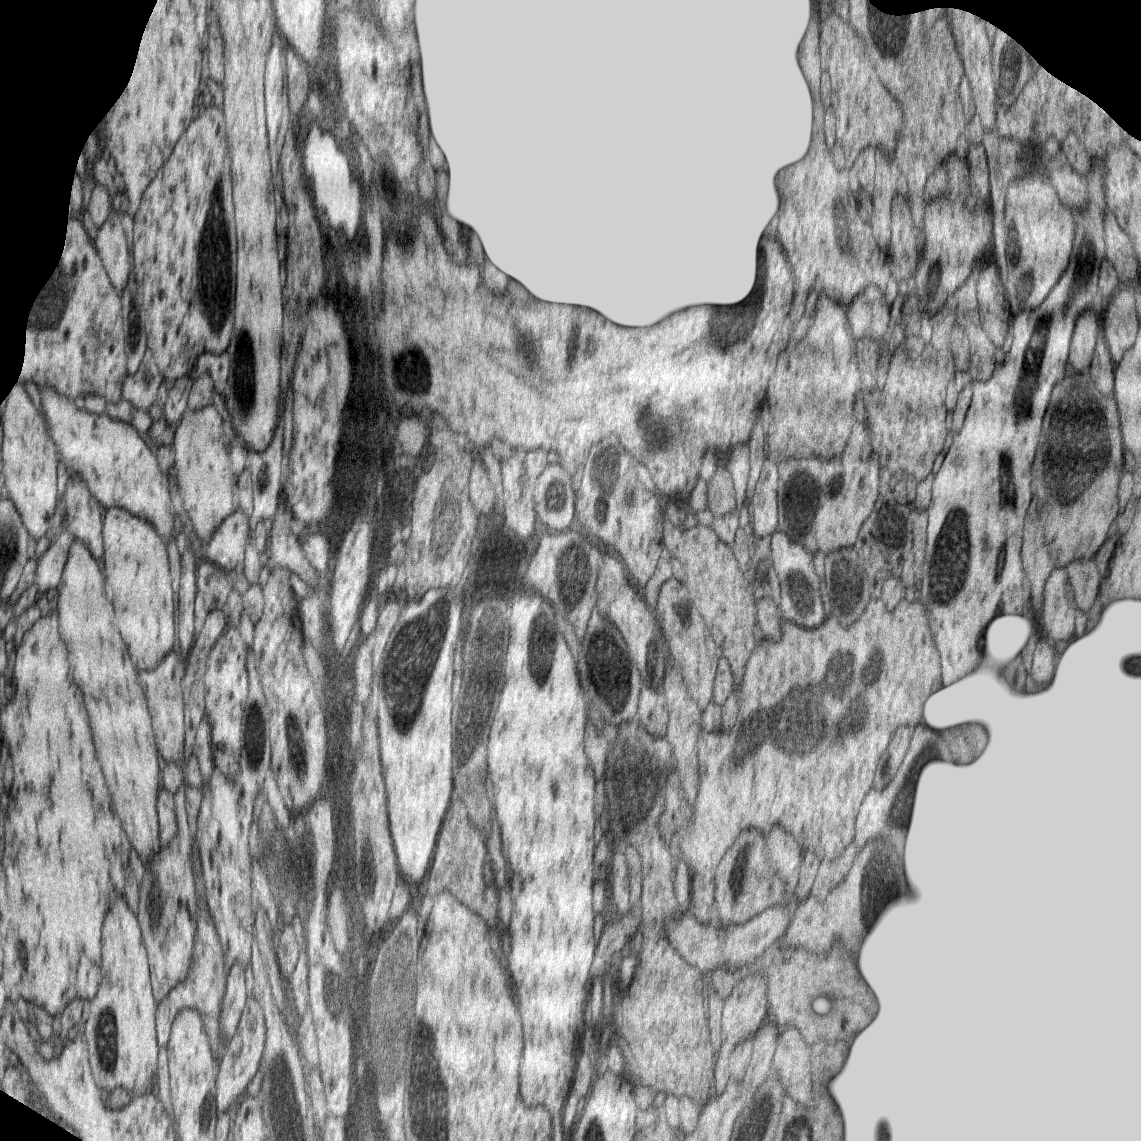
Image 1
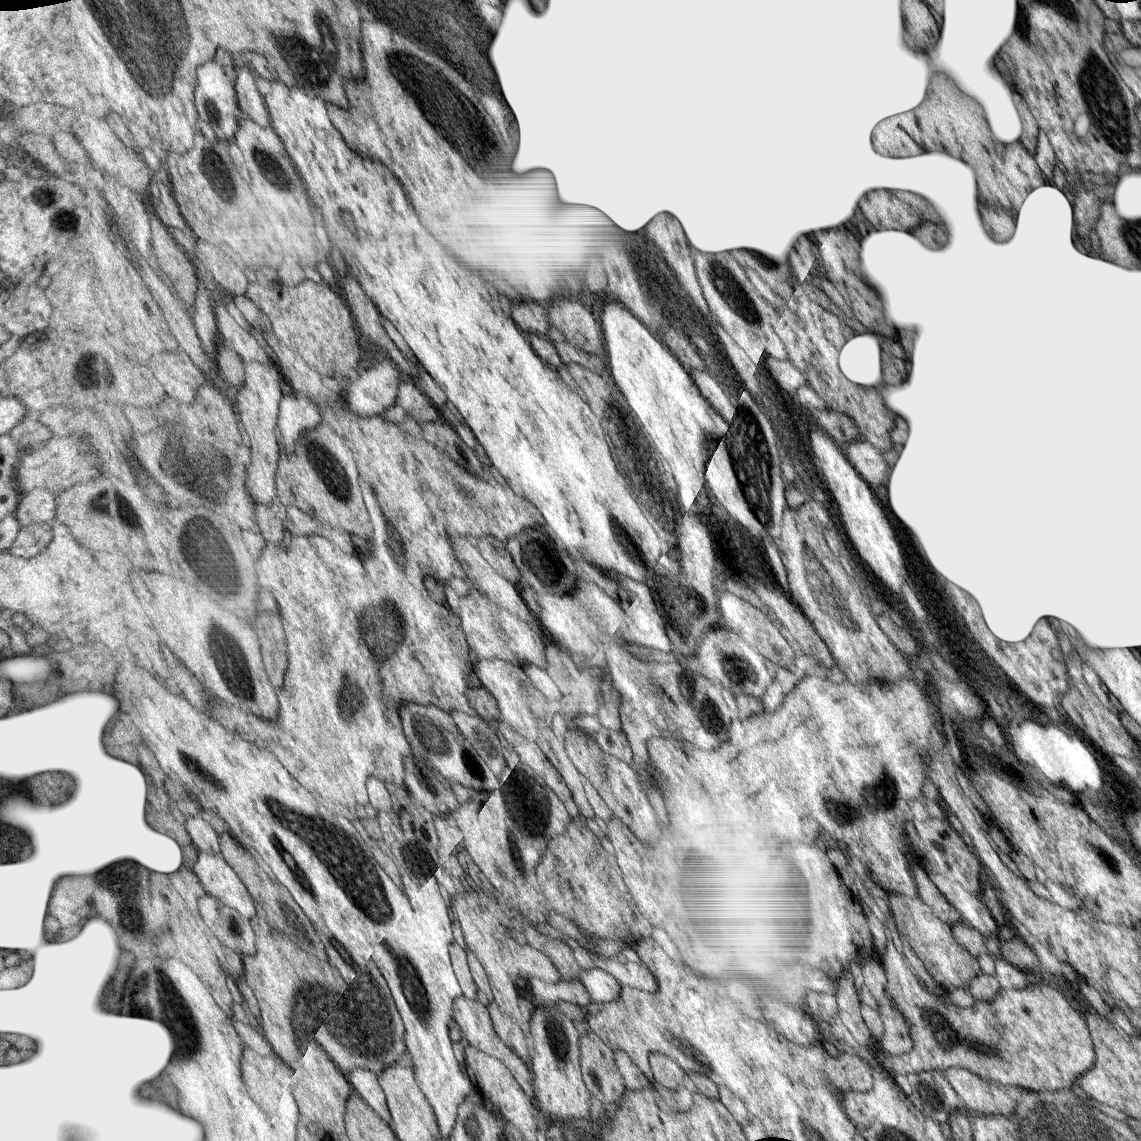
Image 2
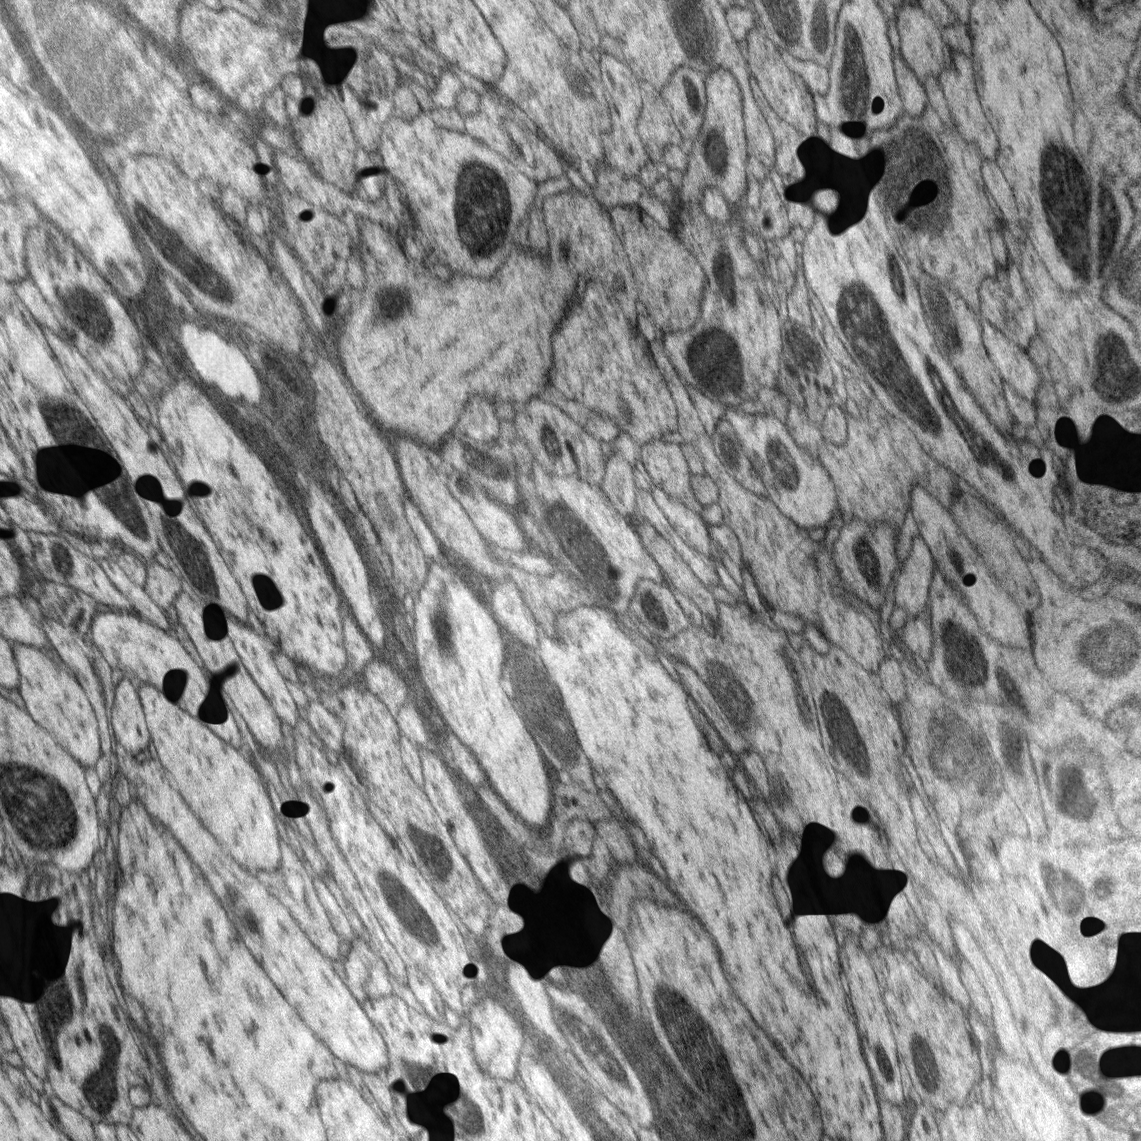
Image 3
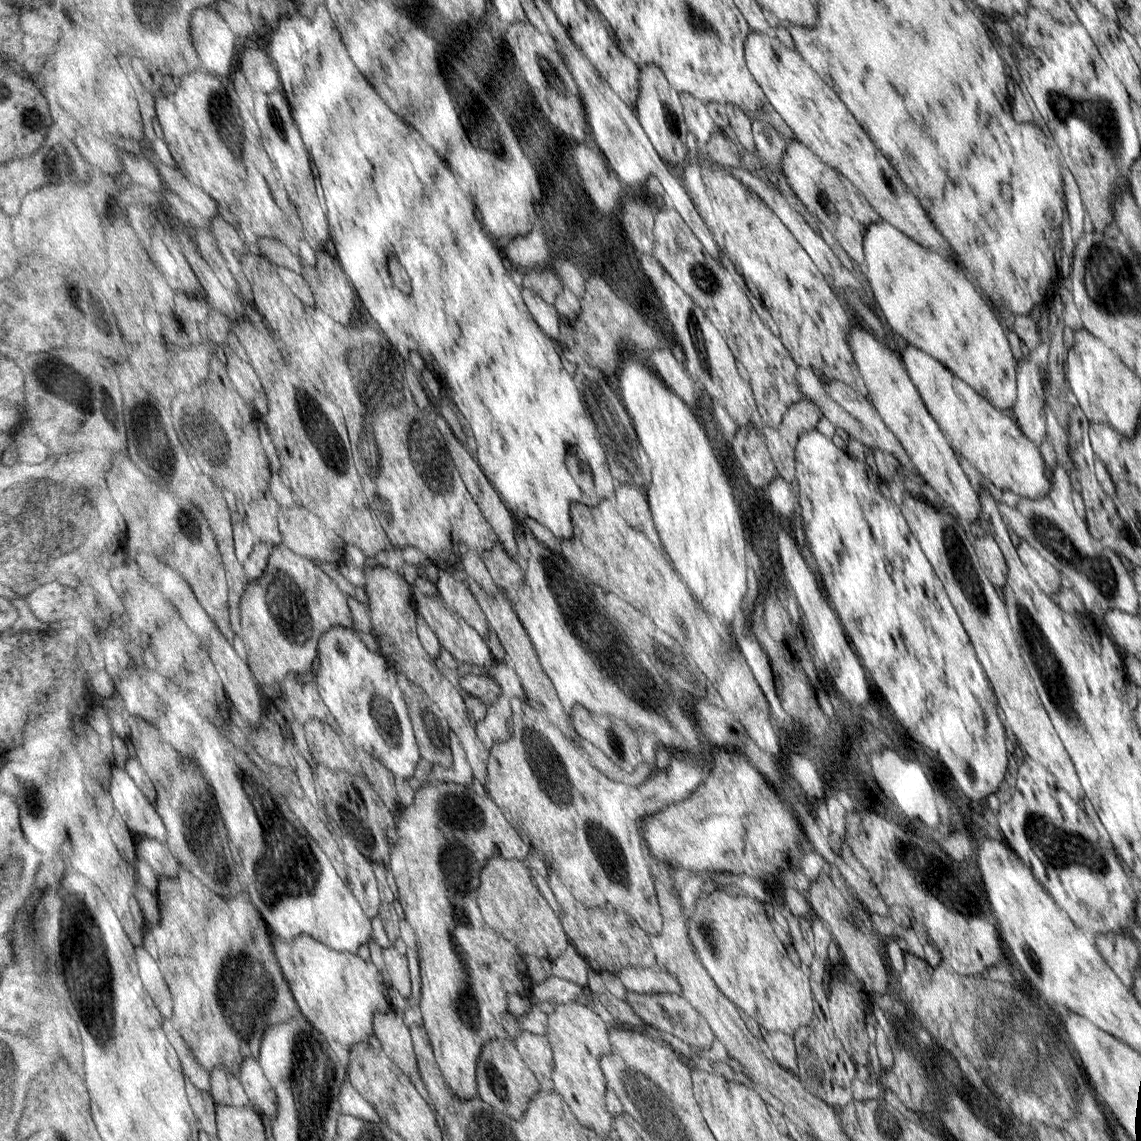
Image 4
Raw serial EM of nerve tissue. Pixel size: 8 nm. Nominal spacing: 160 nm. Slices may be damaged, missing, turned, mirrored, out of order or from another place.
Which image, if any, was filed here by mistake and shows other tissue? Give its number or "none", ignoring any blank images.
none

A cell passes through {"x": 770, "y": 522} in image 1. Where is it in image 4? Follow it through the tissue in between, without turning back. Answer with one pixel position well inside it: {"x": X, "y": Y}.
{"x": 463, "y": 773}

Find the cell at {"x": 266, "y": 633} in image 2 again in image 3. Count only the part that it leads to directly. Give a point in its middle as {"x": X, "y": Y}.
{"x": 910, "y": 592}

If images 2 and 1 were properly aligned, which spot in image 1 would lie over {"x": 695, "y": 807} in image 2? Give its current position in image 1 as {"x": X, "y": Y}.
{"x": 668, "y": 382}

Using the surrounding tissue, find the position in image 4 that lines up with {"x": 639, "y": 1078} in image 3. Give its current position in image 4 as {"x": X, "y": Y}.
{"x": 524, "y": 59}

